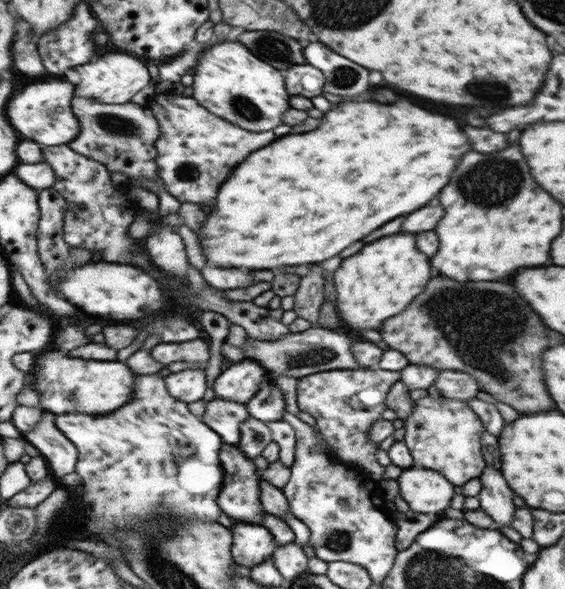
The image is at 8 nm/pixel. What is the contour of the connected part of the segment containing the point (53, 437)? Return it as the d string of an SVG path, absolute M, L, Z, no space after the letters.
M46 413L44 419L38 423L38 427L30 433L26 433L24 439L28 439L31 445L36 445L42 455L46 457L49 467L54 471L54 477L64 477L68 473L76 471L78 463L78 449L76 445L56 427L56 413Z

